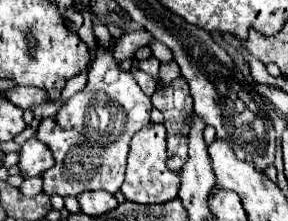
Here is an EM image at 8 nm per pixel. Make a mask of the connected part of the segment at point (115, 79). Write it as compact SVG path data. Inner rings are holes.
M110 37L110 45L104 47L96 41L96 57L88 69L86 87L70 97L62 109L48 119L40 121L36 137L50 147L54 155L54 167L50 167L44 179L46 195L78 197L84 191L104 189L116 193L124 181L126 155L130 139L150 121L152 103L142 93L130 71L124 71L112 55L116 37Z

